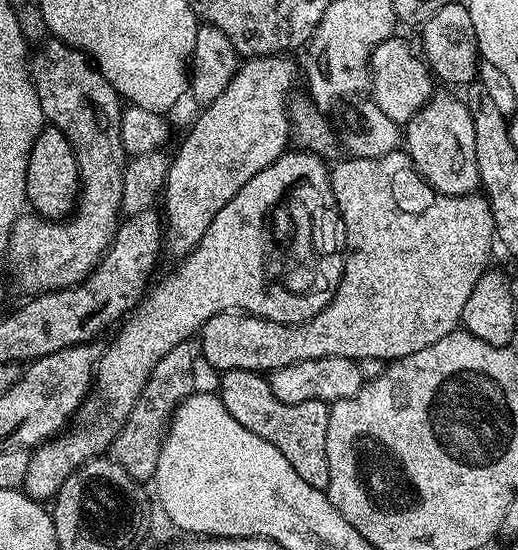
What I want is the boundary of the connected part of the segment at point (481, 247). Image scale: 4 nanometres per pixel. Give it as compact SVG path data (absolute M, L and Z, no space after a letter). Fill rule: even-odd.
M403 149L390 151L385 157L377 157L376 159L347 157L344 163L339 163L336 167L332 166L330 172L333 193L345 225L348 250L345 256L343 280L339 283L339 288L333 297L333 301L329 301L329 305L324 311L319 312L317 315L312 315L310 319L300 322L298 325L274 323L268 319L259 319L255 315L242 313L228 313L209 317L209 321L205 321L201 332L201 357L205 361L209 361L209 365L213 365L221 373L232 371L233 369L270 373L281 369L285 365L293 365L297 361L309 361L310 359L320 359L321 357L345 357L356 361L364 361L363 359L394 361L409 357L421 349L429 349L429 345L441 341L441 337L445 337L450 331L454 331L460 326L463 310L465 309L465 301L469 301L469 293L473 293L477 281L481 278L483 272L488 270L490 263L487 262L491 259L491 243L494 244L496 242L493 213L486 198L479 193L469 195L438 194L423 180L423 176L416 171L414 163L411 162L410 155Z

